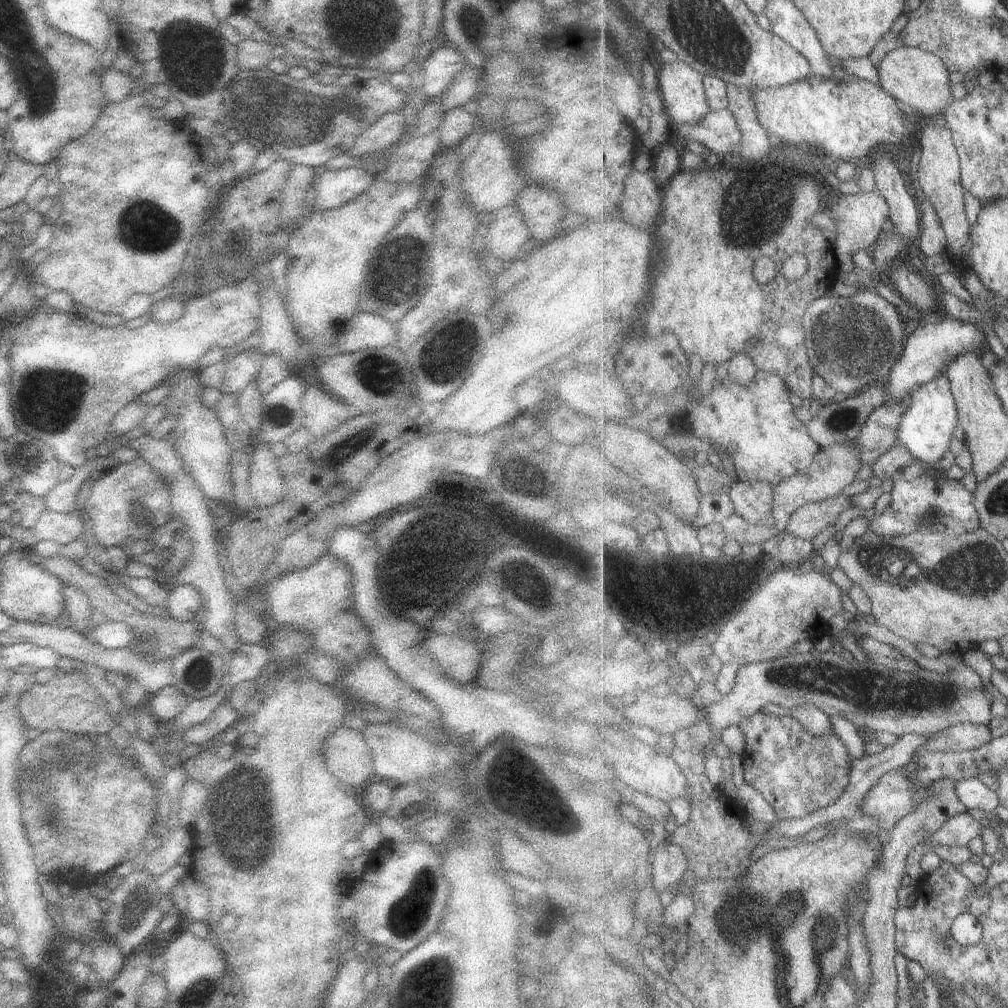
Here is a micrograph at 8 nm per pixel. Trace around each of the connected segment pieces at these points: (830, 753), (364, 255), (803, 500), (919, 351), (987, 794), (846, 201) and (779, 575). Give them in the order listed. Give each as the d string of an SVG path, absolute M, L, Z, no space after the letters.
M764 711L756 712L739 722L745 734L747 746L745 756L751 764L745 766L745 782L749 782L757 792L760 792L769 804L776 810L780 820L802 819L822 808L830 807L847 792L851 784L852 760L841 738L835 733L827 736L815 736L807 732L807 727L801 725L794 717L772 717Z
M376 175L373 182L356 196L351 202L346 202L339 208L331 210L319 210L317 206L311 206L307 222L303 222L288 242L286 250L287 292L285 292L284 308L288 314L294 332L299 336L301 347L307 349L310 354L310 363L335 355L333 348L337 342L339 328L353 318L359 312L361 302L361 288L365 282L365 270L377 248L381 246L383 238L399 220L410 210L417 209L419 201L423 198L423 192L428 184L387 184L382 175Z
M856 442L827 446L827 448L822 448L819 454L815 456L814 463L811 464L807 472L792 476L790 479L776 484L775 490L773 490L773 514L776 527L780 532L787 530L791 516L802 506L842 495L843 490L851 482L858 479L857 472L862 466L862 454L863 452L857 448Z
M942 316L938 319L926 319L907 337L902 358L895 363L894 370L885 381L887 401L903 400L905 396L911 395L916 388L943 375L957 356L971 352L975 348L982 348L984 351L987 348L985 329L975 323L963 322L953 317Z
M979 778L960 780L956 793L968 808L968 812L977 815L991 812L1001 804L998 792L985 786Z
M874 189L870 192L859 191L854 194L838 193L837 198L829 203L828 214L836 222L836 240L833 242L836 255L839 256L840 269L852 270L853 254L859 250L865 249L870 251L873 248L879 232L883 230L885 220L890 219L891 206L882 192Z
M788 566L773 573L767 582L755 592L755 594L741 606L741 612L725 624L725 628L718 633L718 637L711 652L721 658L725 664L737 663L741 666L757 661L770 661L776 658L785 658L795 653L794 646L799 640L814 639L819 637L820 628L823 622L829 622L833 616L842 612L842 597L845 596L840 588L832 581L829 575L824 572L810 571L803 572L798 566Z

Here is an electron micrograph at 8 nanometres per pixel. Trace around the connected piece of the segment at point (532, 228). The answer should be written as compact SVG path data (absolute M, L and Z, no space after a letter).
M527 180L513 204L519 210L530 238L539 246L551 242L563 228L561 222L565 217L565 206L553 190Z

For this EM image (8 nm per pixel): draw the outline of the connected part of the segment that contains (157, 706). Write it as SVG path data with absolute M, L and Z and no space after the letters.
M172 684L158 690L152 697L149 697L149 709L159 724L176 719L185 707L188 699Z

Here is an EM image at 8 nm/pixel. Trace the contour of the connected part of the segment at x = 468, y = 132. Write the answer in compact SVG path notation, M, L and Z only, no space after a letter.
M469 107L452 108L438 126L441 144L445 149L466 144L473 137L475 126L476 119Z

